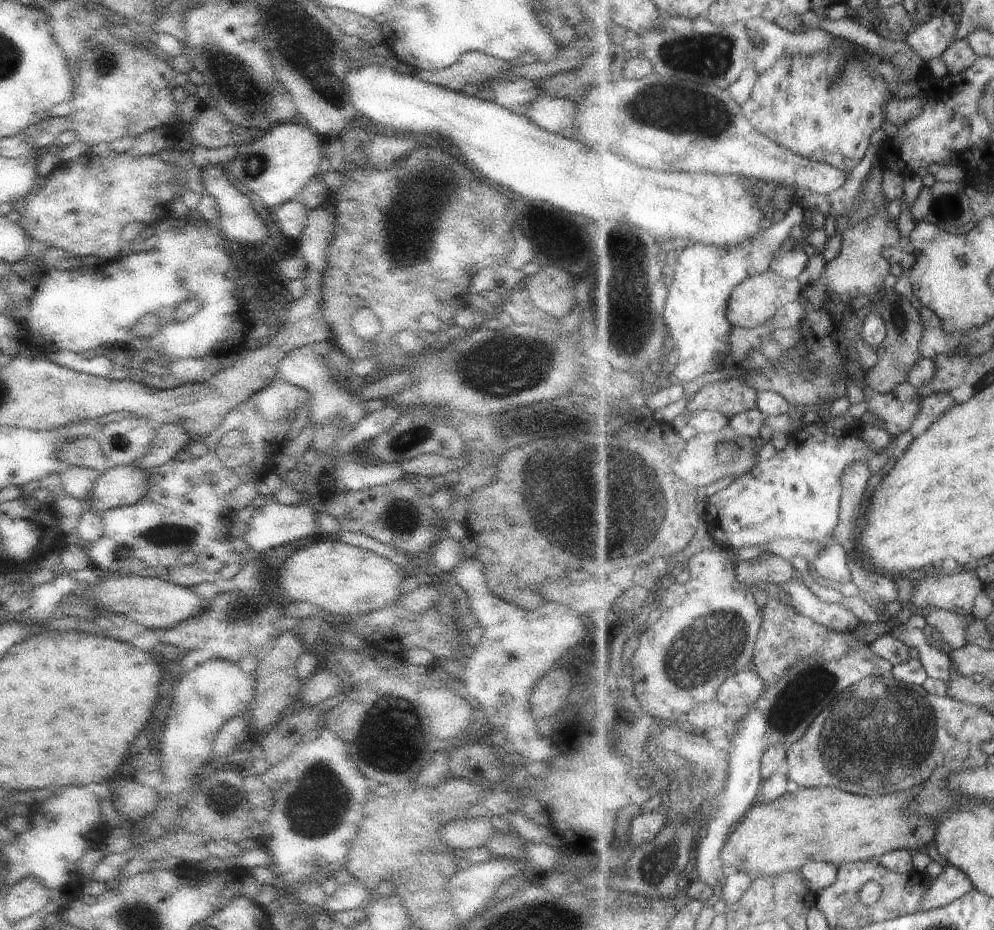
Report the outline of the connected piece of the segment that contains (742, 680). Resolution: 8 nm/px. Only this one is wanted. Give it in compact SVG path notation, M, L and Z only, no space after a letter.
M745 669L731 675L719 687L716 700L728 705L731 709L751 706L764 692L762 677L753 669Z

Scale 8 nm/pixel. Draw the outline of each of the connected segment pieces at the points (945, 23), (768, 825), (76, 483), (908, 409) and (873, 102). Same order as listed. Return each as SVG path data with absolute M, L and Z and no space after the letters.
M953 16L933 17L906 35L905 41L923 60L924 67L933 58L940 56L958 40L956 37L959 23Z
M795 788L770 803L756 802L739 821L728 836L720 852L721 860L728 871L745 871L755 879L757 876L773 876L783 872L801 871L807 860L823 860L840 867L842 864L879 858L885 852L897 848L924 850L929 842L934 842L935 829L927 819L917 815L905 816L903 808L917 794L919 788L907 792L905 798L897 794L891 796L857 796L841 792L839 788Z
M71 465L60 476L60 484L65 493L77 498L83 508L86 508L88 494L99 475L95 469Z
M907 382L900 384L890 393L880 393L869 385L863 388L863 399L870 411L883 421L882 428L893 437L899 433L907 433L919 416L921 400L918 388Z
M839 40L840 44L831 51L796 57L792 61L779 59L773 67L759 75L754 94L741 106L750 123L767 138L808 159L832 164L848 174L865 158L865 152L871 146L871 134L883 124L884 104L896 95L883 77L868 70L862 61L860 50L863 48Z

